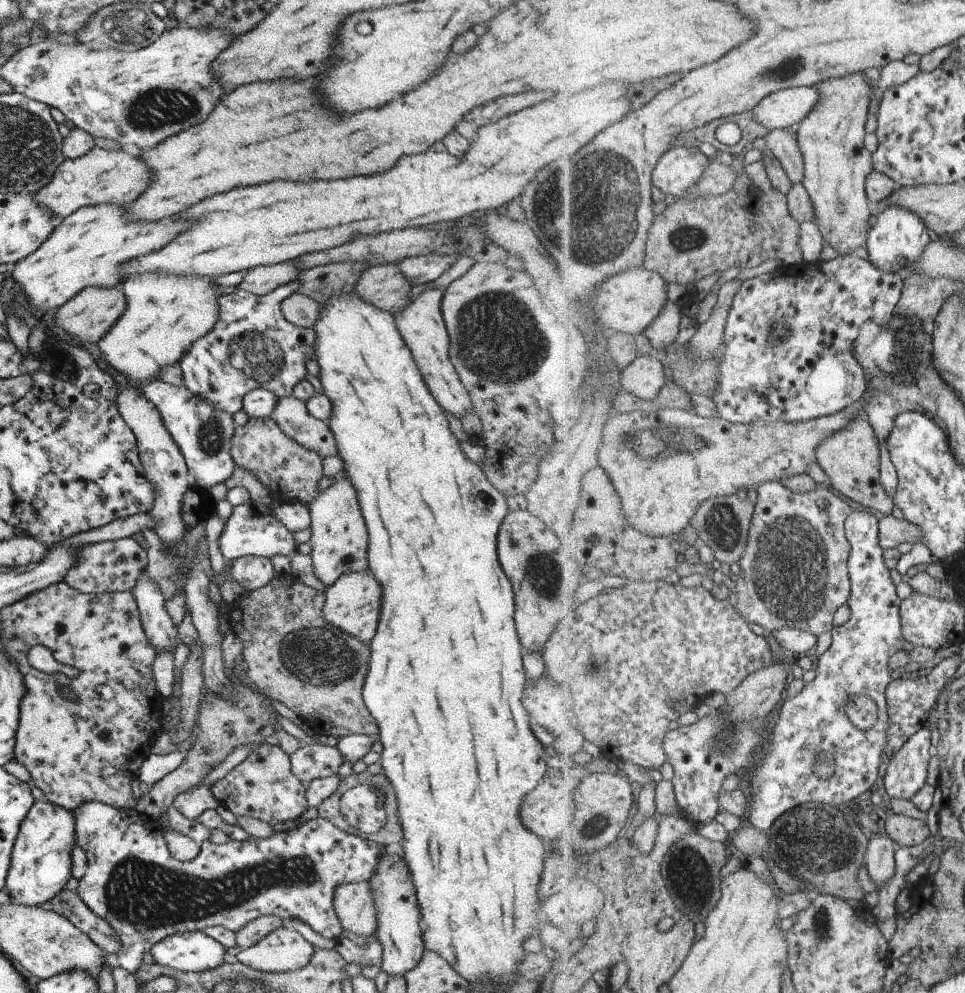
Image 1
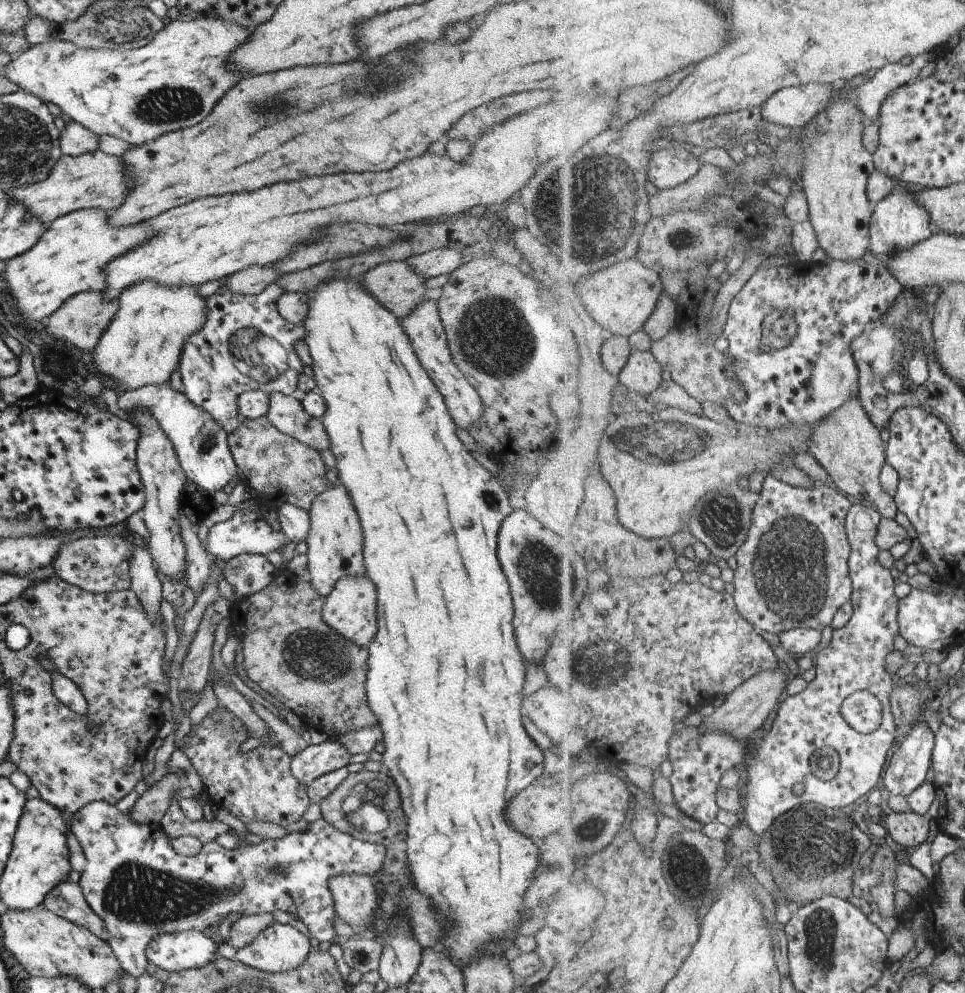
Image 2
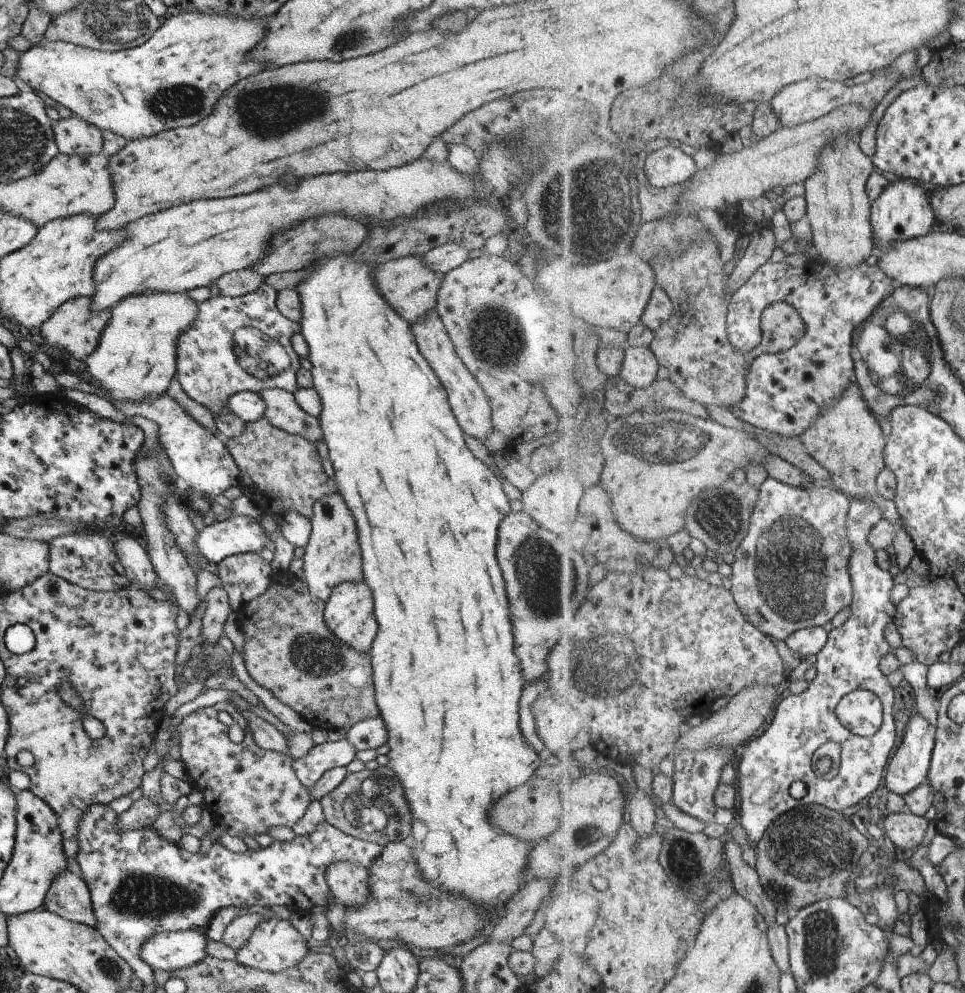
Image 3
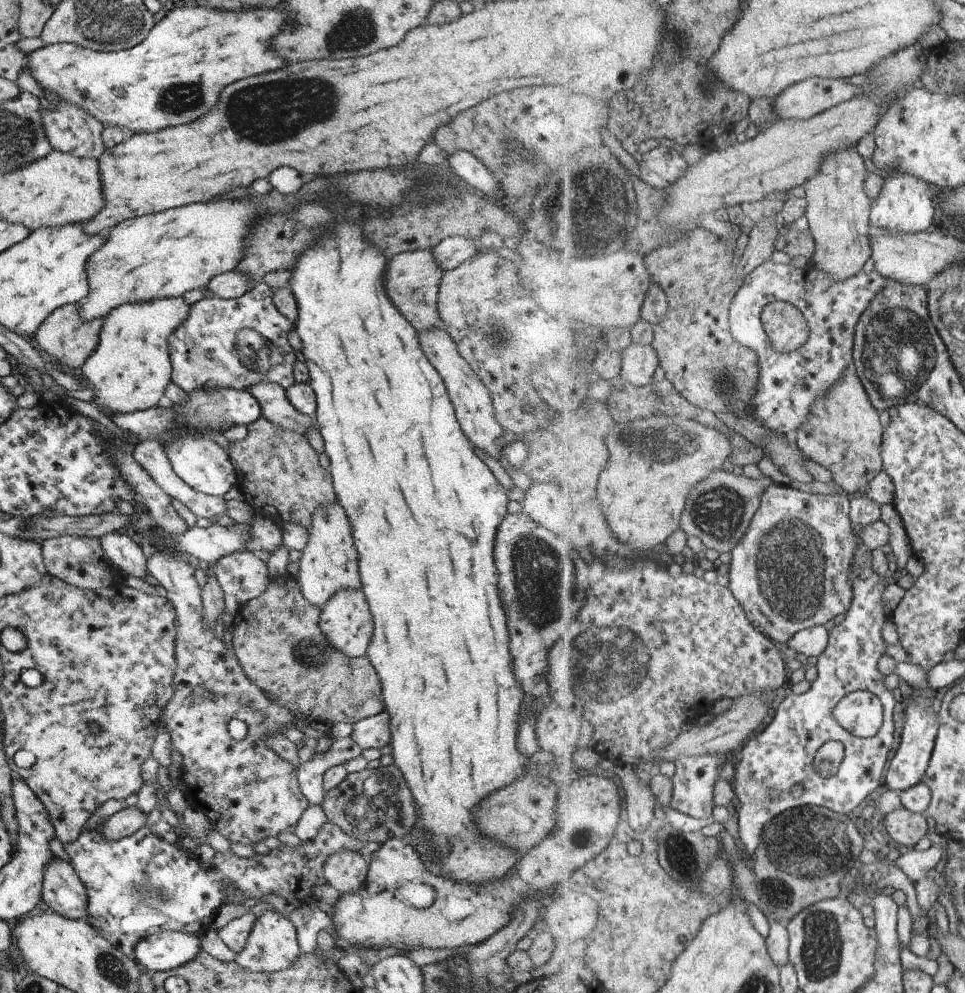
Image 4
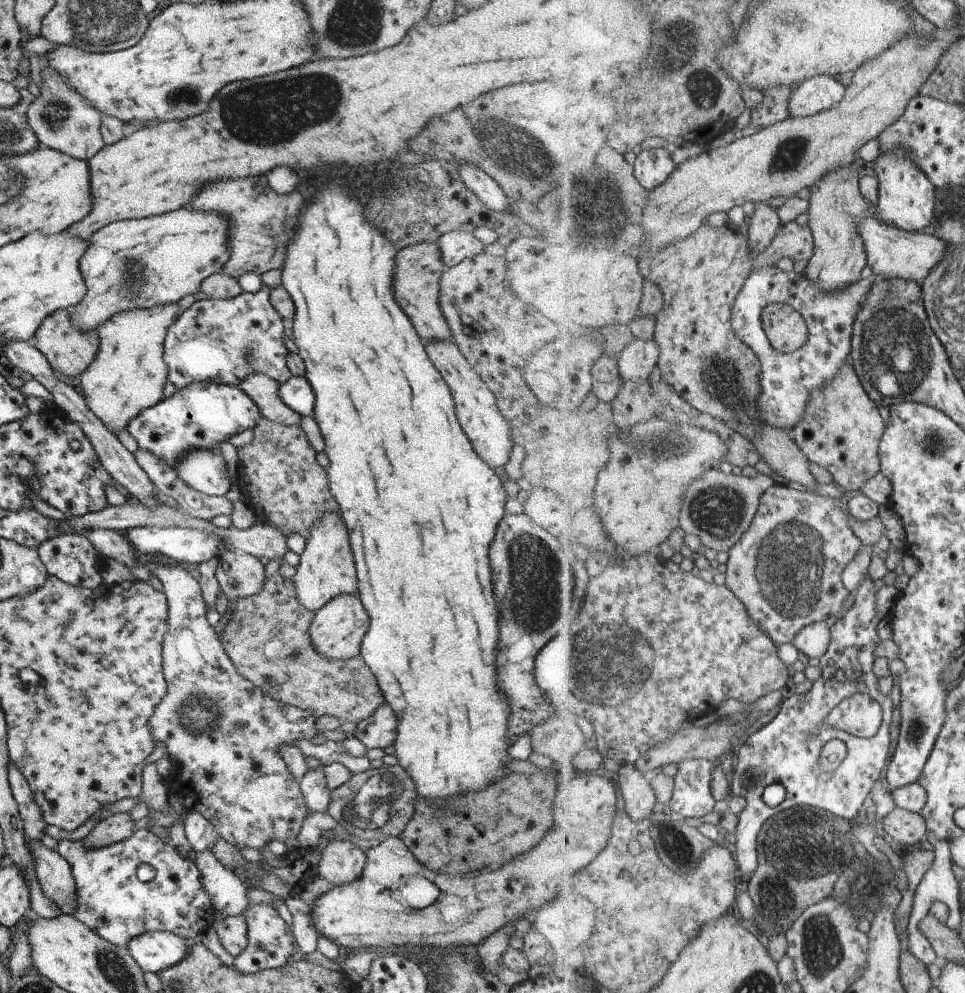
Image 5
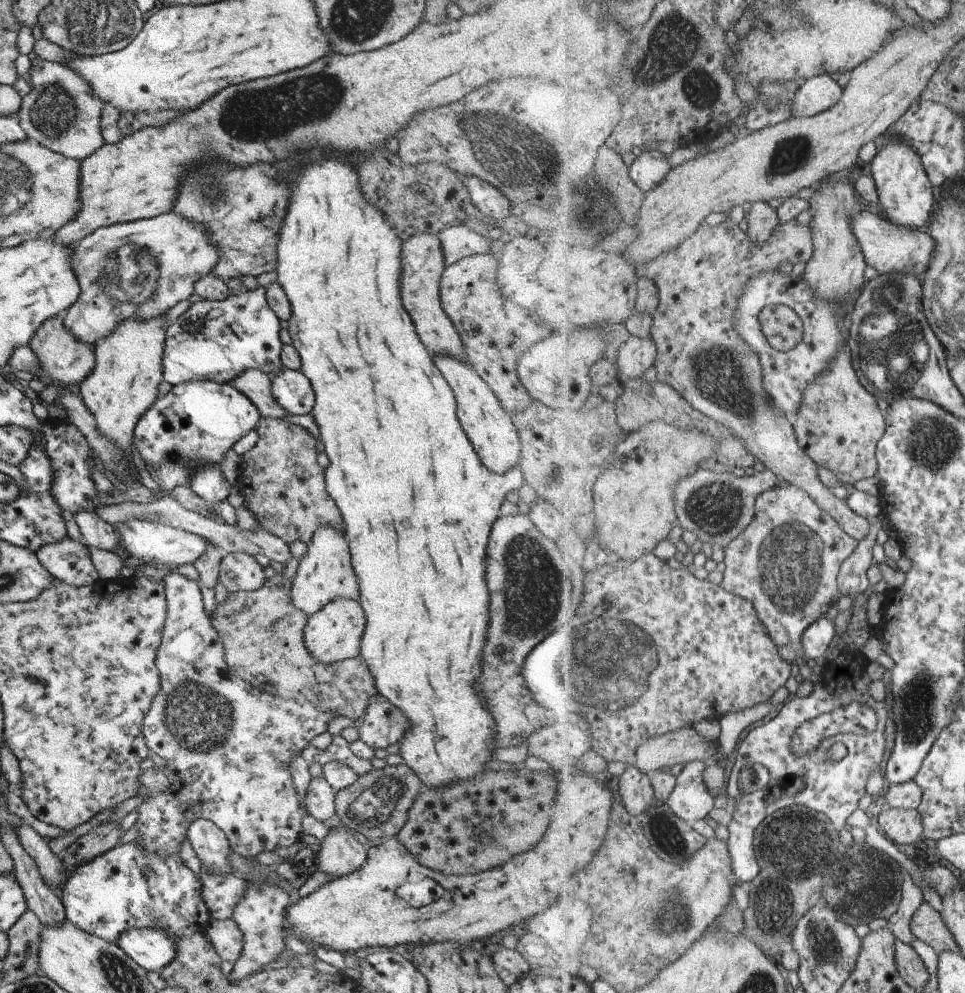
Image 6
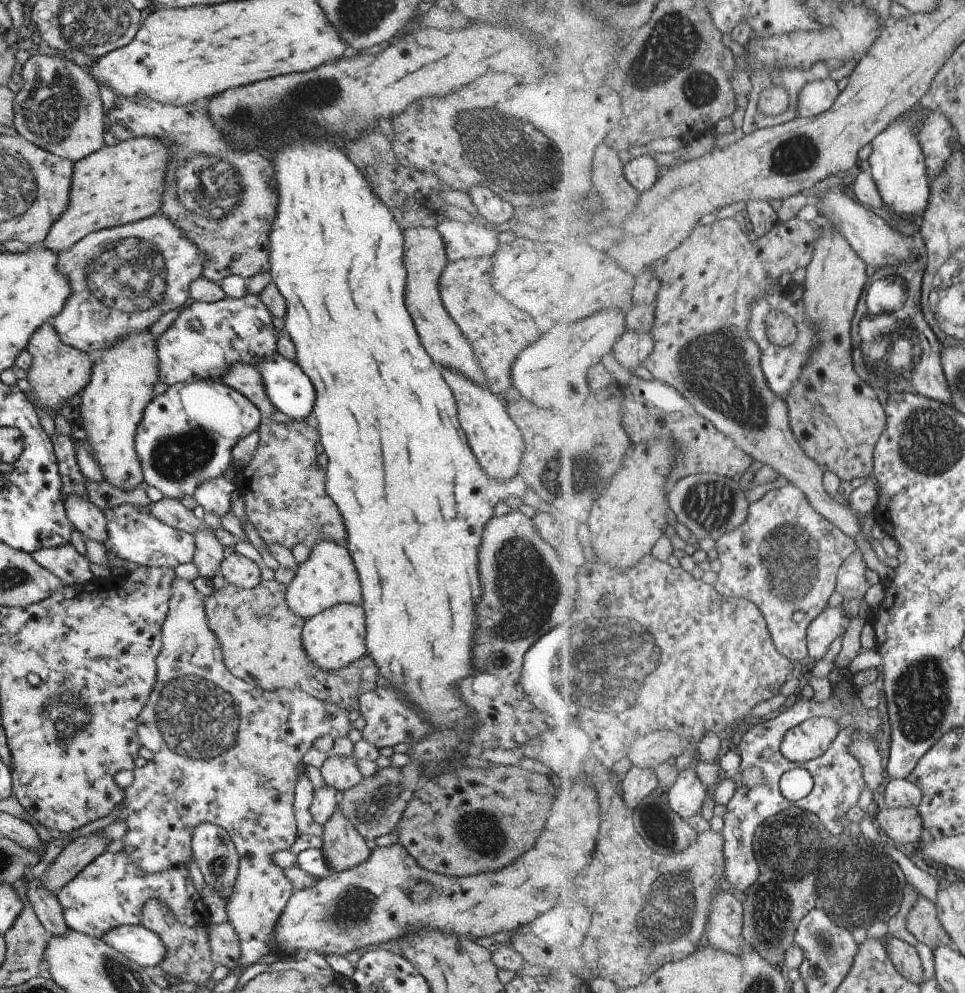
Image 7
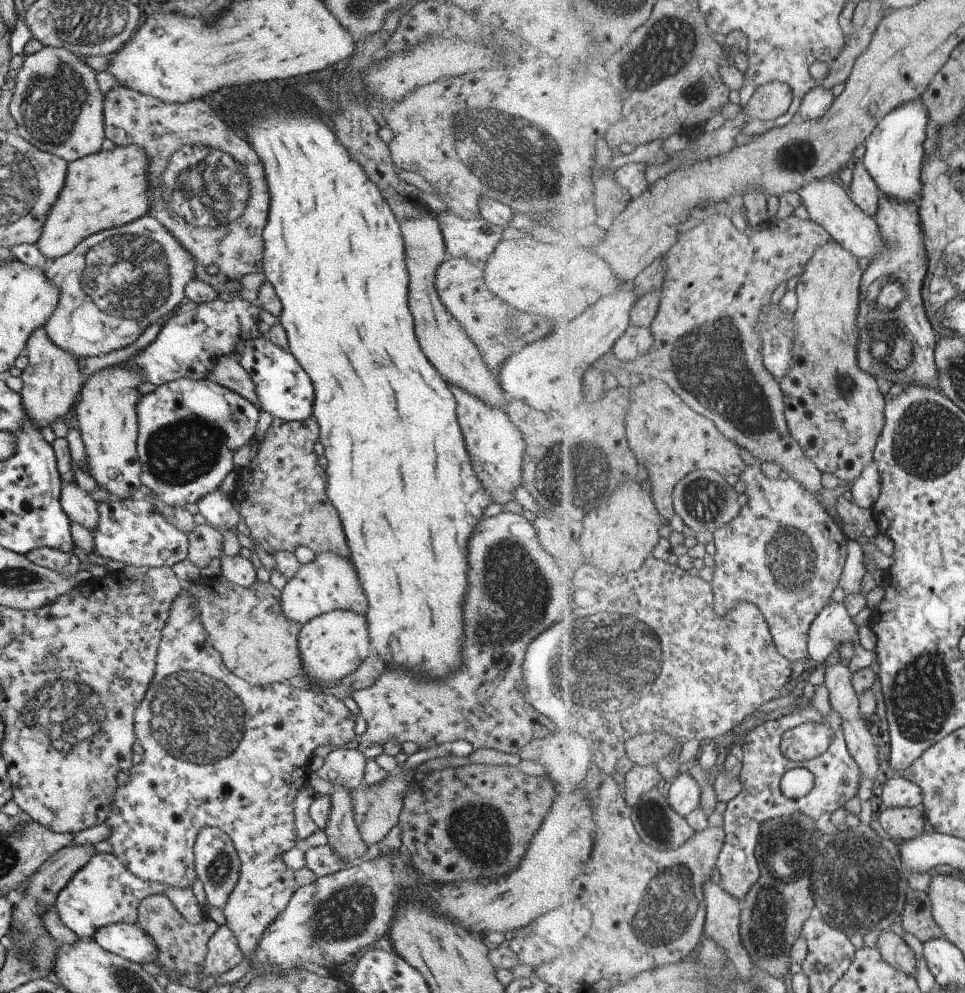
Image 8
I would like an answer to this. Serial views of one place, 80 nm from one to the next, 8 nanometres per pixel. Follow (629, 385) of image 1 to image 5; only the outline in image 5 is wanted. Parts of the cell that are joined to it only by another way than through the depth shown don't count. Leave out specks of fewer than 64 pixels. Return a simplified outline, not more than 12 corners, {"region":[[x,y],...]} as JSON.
{"region":[[636,339],[619,356],[623,381],[645,382],[660,347]]}

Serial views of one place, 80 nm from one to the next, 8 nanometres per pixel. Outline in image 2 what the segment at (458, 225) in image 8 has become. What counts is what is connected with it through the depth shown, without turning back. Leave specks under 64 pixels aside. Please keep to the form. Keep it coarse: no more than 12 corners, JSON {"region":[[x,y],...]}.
{"region":[[445,247],[404,261],[426,280],[453,272],[459,253]]}

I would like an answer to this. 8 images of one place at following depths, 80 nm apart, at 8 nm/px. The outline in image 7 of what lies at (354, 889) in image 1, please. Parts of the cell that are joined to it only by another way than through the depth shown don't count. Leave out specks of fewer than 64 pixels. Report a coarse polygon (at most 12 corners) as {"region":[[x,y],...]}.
{"region":[[339,809],[322,826],[320,851],[333,872],[370,853]]}

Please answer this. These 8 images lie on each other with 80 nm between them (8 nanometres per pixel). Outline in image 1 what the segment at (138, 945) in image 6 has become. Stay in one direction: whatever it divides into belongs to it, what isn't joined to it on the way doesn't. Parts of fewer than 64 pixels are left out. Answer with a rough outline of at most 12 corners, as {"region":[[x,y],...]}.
{"region":[[201,931],[166,936],[148,950],[155,963],[203,972],[227,948]]}

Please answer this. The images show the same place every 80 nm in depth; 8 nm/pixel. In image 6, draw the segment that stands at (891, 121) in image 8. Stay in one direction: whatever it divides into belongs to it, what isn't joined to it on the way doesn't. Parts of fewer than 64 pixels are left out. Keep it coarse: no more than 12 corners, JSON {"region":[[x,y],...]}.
{"region":[[890,141],[870,171],[886,218],[924,229],[935,186],[914,147]]}

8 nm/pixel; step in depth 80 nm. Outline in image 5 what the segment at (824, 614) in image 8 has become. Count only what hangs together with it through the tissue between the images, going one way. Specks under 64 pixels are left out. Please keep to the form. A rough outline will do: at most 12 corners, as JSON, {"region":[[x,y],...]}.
{"region":[[825,621],[800,630],[792,644],[819,659],[832,637]]}

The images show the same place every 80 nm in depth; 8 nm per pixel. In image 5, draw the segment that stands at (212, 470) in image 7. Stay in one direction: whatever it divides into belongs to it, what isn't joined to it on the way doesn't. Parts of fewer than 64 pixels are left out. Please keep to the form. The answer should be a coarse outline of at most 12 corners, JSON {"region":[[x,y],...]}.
{"region":[[197,381],[125,430],[174,470],[260,417],[239,388]]}

